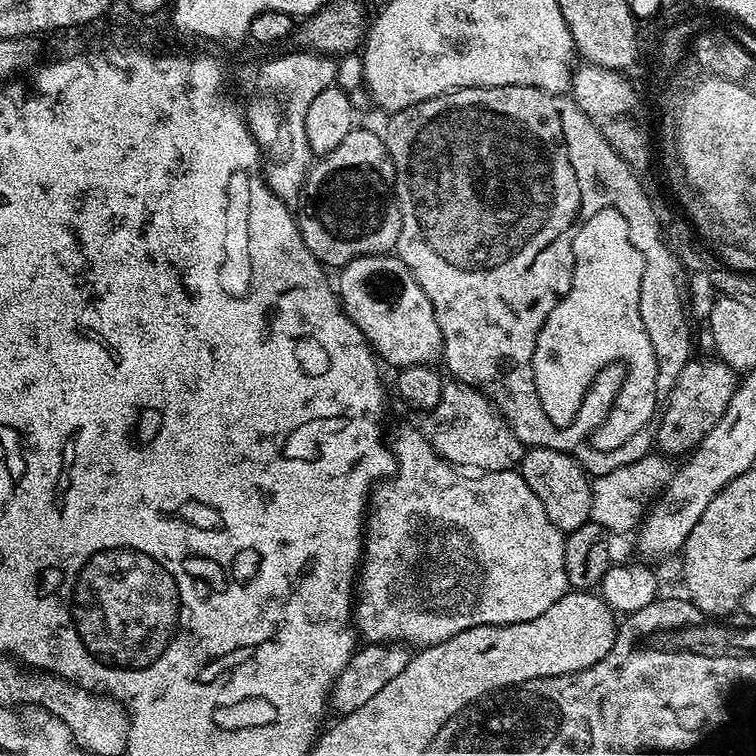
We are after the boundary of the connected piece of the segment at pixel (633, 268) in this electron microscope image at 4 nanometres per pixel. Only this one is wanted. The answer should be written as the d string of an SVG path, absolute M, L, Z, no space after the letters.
M610 206L608 210L600 212L578 236L574 288L546 324L536 354L536 370L532 372L532 390L535 392L536 402L546 412L552 427L567 436L582 429L586 419L584 412L592 404L591 388L596 390L601 387L598 376L602 368L619 360L623 363L628 362L632 368L624 377L624 385L616 396L615 407L605 405L602 421L612 430L616 428L615 424L629 420L629 424L626 425L627 431L637 432L644 424L651 425L657 415L658 404L654 399L653 389L656 359L650 335L647 334L646 326L642 324L640 309L643 269L644 259L638 250L634 250L634 242L630 242L630 226L626 226L626 217L621 209Z

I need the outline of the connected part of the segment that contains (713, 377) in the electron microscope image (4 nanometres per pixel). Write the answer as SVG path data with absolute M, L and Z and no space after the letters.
M719 358L711 359L689 359L688 364L678 375L677 381L674 382L668 398L663 401L662 411L654 428L654 444L665 457L673 458L672 456L680 455L683 457L691 453L693 448L697 448L702 438L706 438L706 434L714 430L718 418L726 414L726 406L730 406L730 398L734 398L738 374Z

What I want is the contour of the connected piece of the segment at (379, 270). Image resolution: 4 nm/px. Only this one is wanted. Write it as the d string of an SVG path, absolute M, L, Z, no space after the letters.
M399 255L354 258L339 269L338 276L338 295L344 313L362 330L368 345L385 365L393 364L396 370L415 364L432 366L443 357L442 330L438 330L434 306Z

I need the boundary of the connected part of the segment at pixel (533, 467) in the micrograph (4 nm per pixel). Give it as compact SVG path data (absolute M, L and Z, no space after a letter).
M529 447L519 462L520 477L538 494L546 518L554 522L558 531L565 534L578 530L578 526L592 519L592 480L576 459L565 451Z

